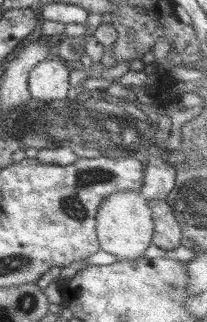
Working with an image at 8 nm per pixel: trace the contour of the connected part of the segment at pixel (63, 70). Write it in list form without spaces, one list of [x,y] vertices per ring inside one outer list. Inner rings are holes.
[[[59,58],[43,60],[34,65],[27,82],[30,97],[47,103],[65,98],[71,87],[68,82],[70,67]]]

